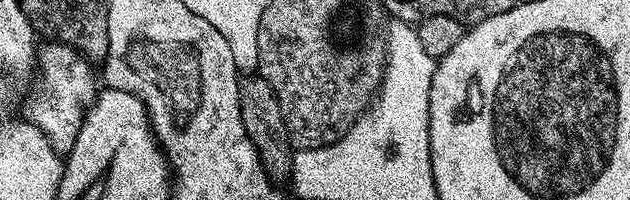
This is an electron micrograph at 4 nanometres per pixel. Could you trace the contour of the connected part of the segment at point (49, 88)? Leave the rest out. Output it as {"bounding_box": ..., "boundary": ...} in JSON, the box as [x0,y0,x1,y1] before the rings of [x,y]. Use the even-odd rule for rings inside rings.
{"bounding_box":[24,41,96,153],"boundary":[[[57,41],[49,42],[46,46],[48,47],[43,51],[41,48],[36,55],[36,78],[32,83],[34,88],[26,99],[24,119],[40,129],[46,143],[56,152],[69,153],[76,141],[76,133],[80,133],[80,125],[90,104],[94,102],[96,71],[73,47]]]}

